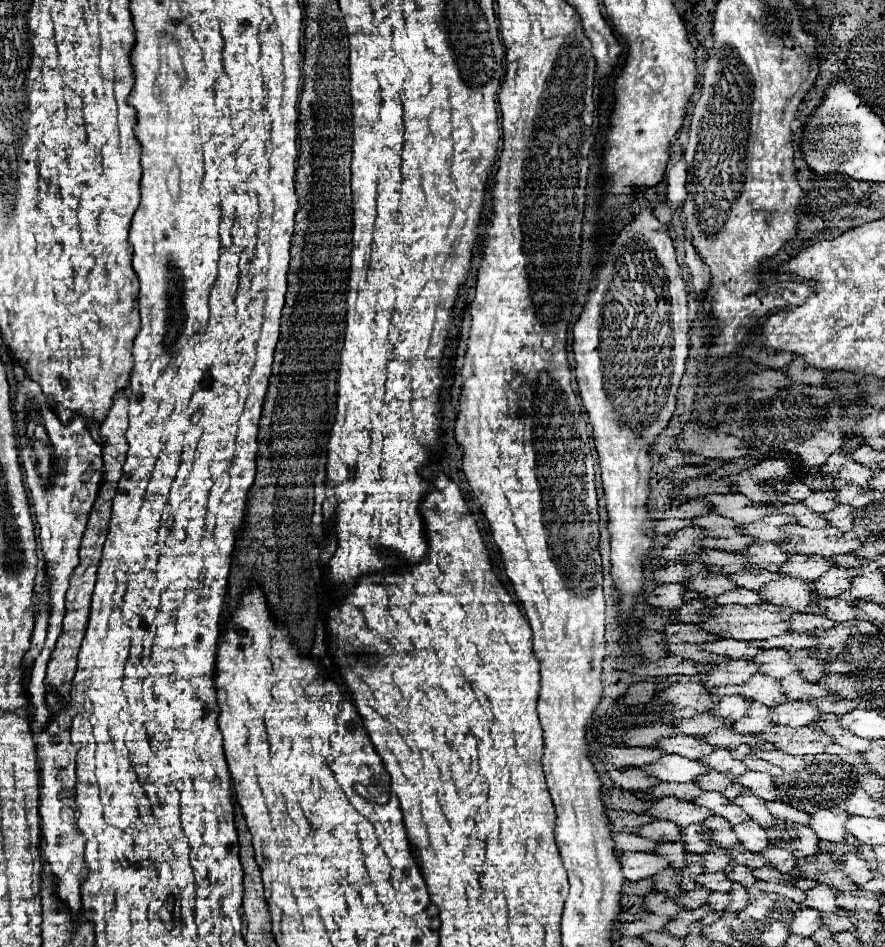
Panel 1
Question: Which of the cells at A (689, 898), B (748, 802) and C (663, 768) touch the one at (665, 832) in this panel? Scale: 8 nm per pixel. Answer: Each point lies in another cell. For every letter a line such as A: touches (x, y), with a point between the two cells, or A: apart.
A: apart
B: apart
C: apart

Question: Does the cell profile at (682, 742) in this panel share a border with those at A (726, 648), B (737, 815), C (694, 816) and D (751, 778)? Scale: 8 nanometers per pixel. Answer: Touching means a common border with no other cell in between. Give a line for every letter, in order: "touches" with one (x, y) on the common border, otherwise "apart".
A: apart
B: apart
C: apart
D: apart

